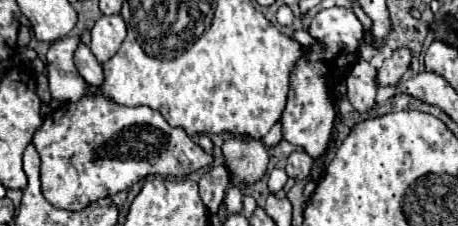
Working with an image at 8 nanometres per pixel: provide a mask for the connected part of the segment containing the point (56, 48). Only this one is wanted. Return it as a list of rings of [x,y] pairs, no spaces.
[[[78,36],[56,40],[46,52],[50,94],[58,102],[78,102],[88,88],[86,80],[82,80],[72,60],[78,40]]]

